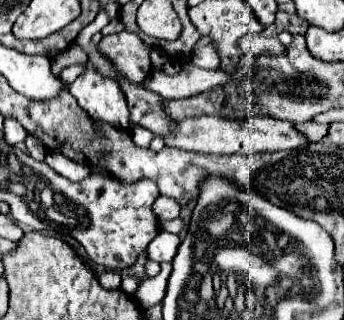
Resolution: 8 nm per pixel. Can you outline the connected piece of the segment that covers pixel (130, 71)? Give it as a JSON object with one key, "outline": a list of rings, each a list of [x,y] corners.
{"outline":[[[121,31],[105,35],[99,43],[99,49],[115,63],[117,71],[131,79],[131,83],[141,83],[151,73],[151,47],[147,47],[135,33]]]}

